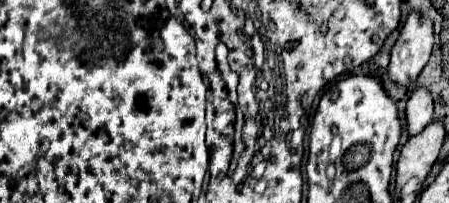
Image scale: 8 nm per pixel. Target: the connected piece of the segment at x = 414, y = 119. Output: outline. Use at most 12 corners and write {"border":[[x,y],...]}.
{"border":[[415,89],[405,107],[409,137],[431,123],[433,99]]}

